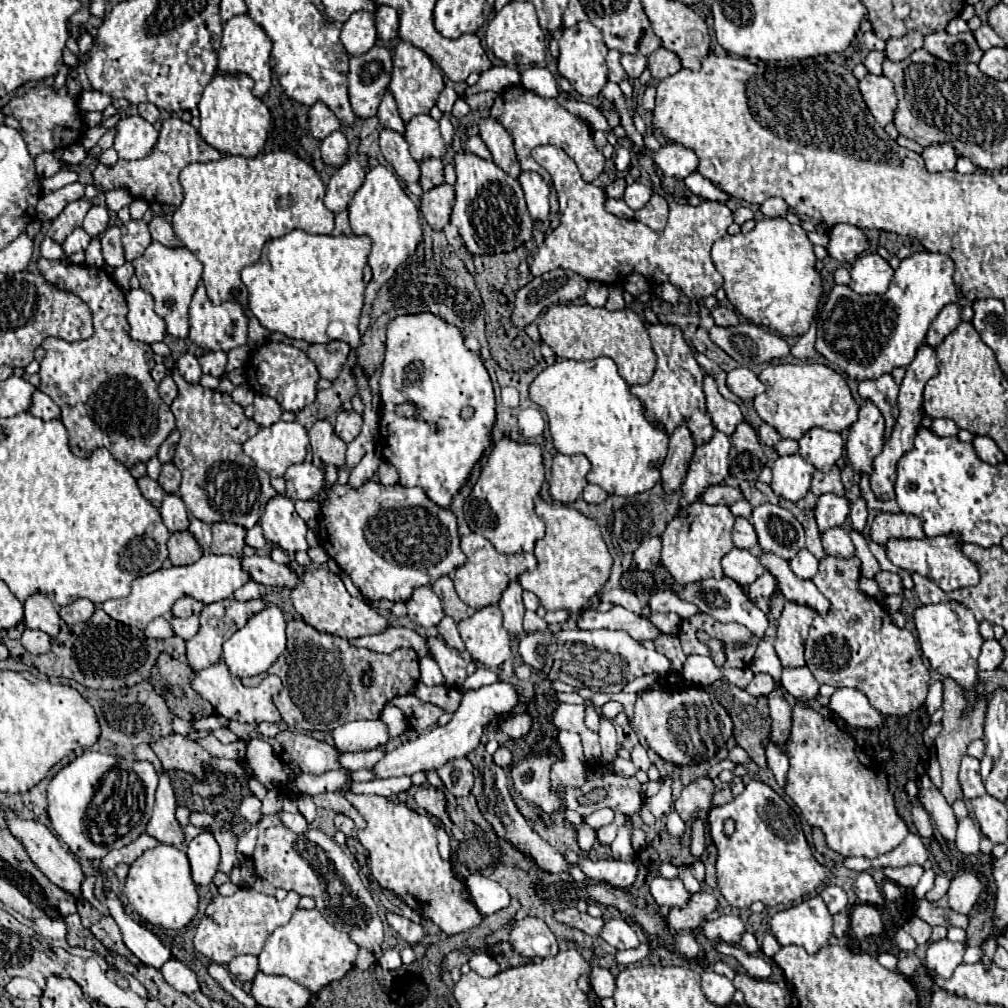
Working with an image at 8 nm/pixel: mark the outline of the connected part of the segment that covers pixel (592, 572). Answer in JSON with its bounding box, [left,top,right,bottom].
[519,498,613,614]

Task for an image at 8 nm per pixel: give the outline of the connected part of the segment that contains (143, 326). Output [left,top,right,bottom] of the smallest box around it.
[127,290,165,342]

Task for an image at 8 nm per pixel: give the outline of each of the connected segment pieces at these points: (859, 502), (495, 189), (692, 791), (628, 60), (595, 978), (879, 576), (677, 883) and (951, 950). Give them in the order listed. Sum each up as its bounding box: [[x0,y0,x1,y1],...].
[[851,496,867,532],[451,152,533,256],[675,778,715,822],[621,54,647,78],[589,966,615,1000],[873,572,903,596],[651,876,691,908],[925,940,965,980]]

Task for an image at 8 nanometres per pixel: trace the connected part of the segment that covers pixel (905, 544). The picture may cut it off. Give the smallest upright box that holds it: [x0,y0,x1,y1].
[887,536,979,592]

